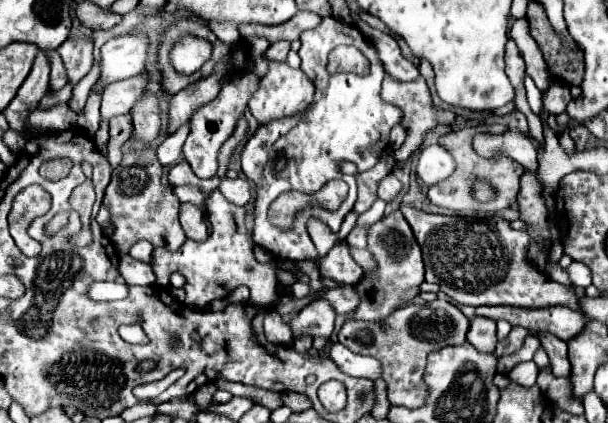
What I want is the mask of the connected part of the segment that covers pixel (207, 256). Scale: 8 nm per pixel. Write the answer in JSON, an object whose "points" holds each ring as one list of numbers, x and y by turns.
{"points":[[213,190,207,198,207,220,211,224,211,234,203,242,185,240,185,244,171,252,169,248,155,248,151,266,157,276,157,284,165,284,171,272,179,272,185,276,185,304,195,308,205,308,205,304,211,304,213,300,225,298,229,292,233,292,237,286,245,284,251,290,251,302,267,306,275,300,277,294,277,266,259,264,253,256,255,242,251,234,245,228,245,208,239,208,231,204,219,190]]}

